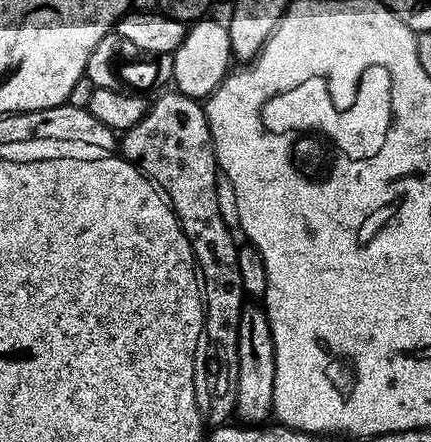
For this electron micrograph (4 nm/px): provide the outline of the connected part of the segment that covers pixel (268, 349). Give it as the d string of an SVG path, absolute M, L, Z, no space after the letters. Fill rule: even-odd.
M244 303L237 338L237 402L235 407L238 419L251 426L266 421L263 419L272 415L273 374L275 373L275 347L271 327L267 321L267 309L258 303L255 304Z

